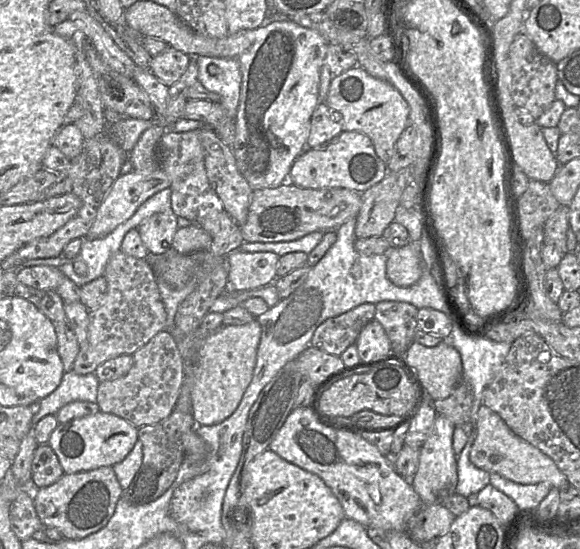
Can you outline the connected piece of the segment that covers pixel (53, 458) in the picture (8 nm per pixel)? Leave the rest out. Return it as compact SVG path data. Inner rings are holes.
M48 444L37 446L32 461L33 490L52 485L61 478L64 471L55 452Z

